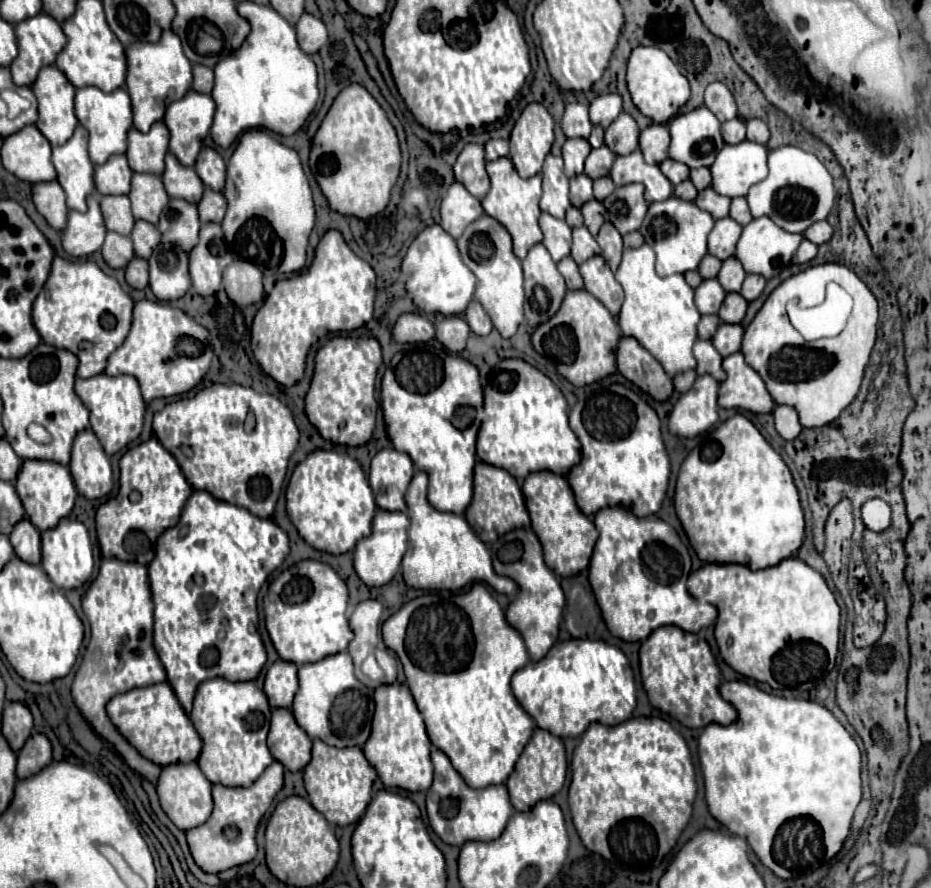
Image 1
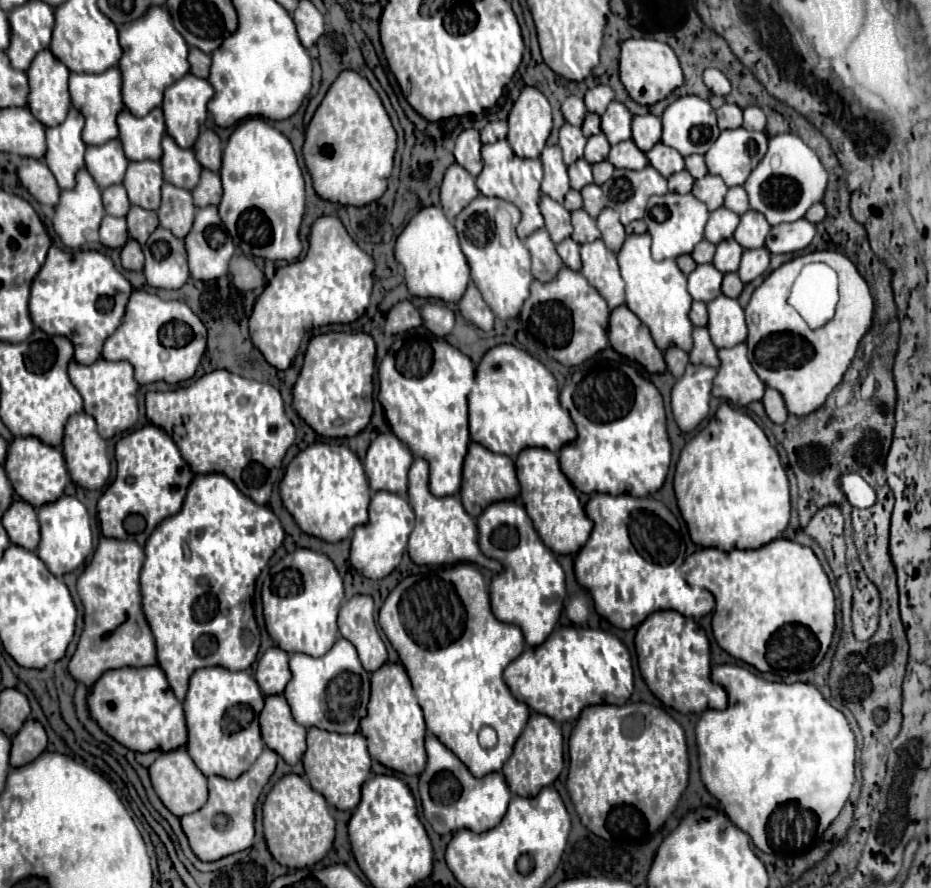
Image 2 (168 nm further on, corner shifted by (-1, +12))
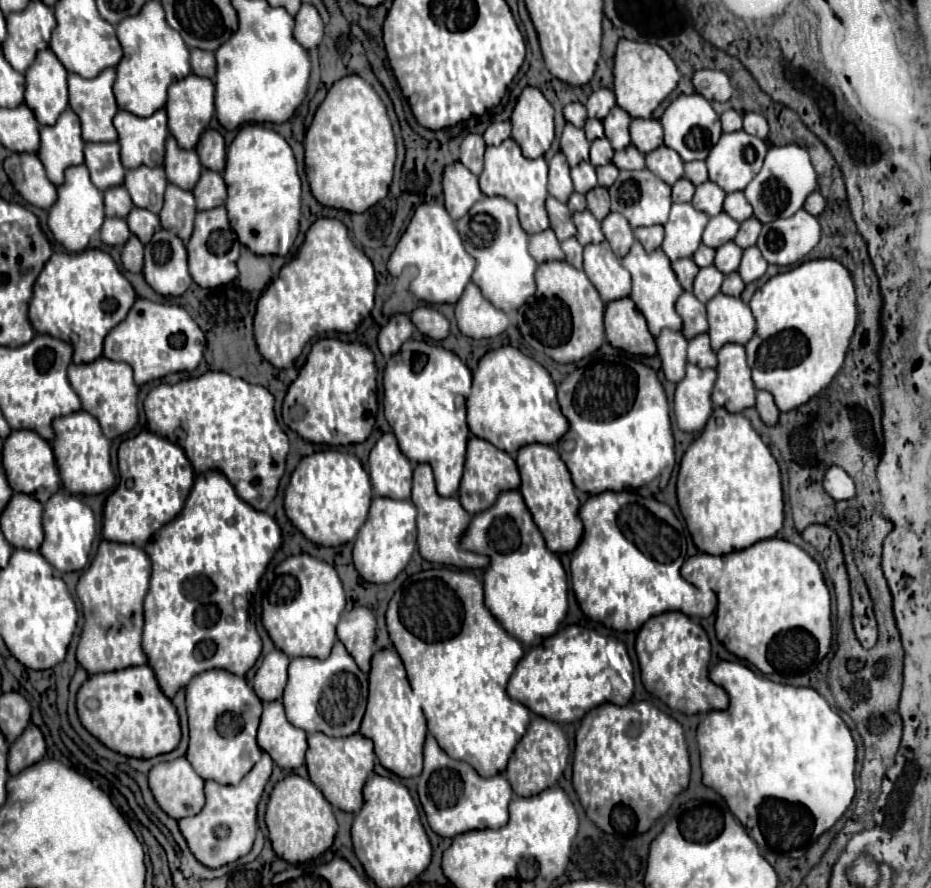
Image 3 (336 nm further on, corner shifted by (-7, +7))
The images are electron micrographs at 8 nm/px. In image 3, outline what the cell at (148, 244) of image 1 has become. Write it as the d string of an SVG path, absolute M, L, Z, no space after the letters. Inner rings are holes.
M134 207L130 211L130 215L126 217L126 223L130 227L130 231L142 241L142 243L148 243L152 239L152 235L160 229L160 219L158 215L154 215L152 211L148 209L140 209L140 207Z

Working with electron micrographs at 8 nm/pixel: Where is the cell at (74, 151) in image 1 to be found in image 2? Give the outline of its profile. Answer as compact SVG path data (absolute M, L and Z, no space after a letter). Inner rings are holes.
M70 108L66 120L56 128L46 128L48 152L44 162L50 166L62 190L72 190L78 170L84 168L86 144L82 140L84 118L76 108Z

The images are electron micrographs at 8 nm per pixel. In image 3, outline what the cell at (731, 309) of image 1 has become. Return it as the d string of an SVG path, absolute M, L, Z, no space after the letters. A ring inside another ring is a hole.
M732 273L732 275L726 275L726 277L724 277L722 293L732 295L732 297L740 297L742 289L744 289L744 281L740 279L740 275L738 275L738 273Z

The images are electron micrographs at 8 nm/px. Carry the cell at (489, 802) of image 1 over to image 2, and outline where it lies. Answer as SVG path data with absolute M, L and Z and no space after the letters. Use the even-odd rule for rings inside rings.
M426 734L426 752L428 752L428 764L426 770L420 774L420 798L422 798L422 808L424 808L424 816L426 820L432 824L432 828L438 834L450 834L456 830L472 830L472 832L486 832L492 830L494 826L498 826L498 822L502 820L502 816L508 810L508 802L510 802L510 790L506 786L506 780L502 778L500 772L488 774L484 778L474 778L470 774L470 770L460 762L460 758L456 758L434 734Z

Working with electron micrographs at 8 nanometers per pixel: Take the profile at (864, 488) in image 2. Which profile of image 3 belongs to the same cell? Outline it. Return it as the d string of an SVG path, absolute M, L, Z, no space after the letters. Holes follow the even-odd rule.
M828 467L828 471L824 473L824 479L822 479L822 487L824 491L840 501L840 499L850 499L854 497L856 493L856 487L854 487L854 481L848 477L848 473L840 467Z

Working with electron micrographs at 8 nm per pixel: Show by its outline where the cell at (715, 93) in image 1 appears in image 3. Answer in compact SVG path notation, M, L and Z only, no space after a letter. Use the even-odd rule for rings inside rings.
M700 69L696 75L692 75L692 85L696 93L704 95L708 101L728 101L732 95L730 79L722 71Z

